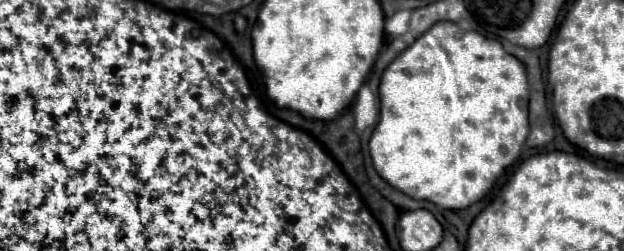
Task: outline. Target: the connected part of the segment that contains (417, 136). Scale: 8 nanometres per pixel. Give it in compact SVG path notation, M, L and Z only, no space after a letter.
M439 21L435 23L429 31L425 31L419 39L415 39L413 45L409 45L397 59L393 59L387 69L381 75L381 83L379 83L379 99L381 99L381 111L379 111L379 123L373 129L371 141L369 141L369 149L371 149L371 159L373 165L377 169L377 173L391 183L395 189L403 191L405 195L413 197L413 199L427 199L431 203L435 203L441 209L465 209L473 203L477 203L479 199L483 199L493 183L503 175L505 167L509 167L521 153L521 147L527 139L529 133L529 121L527 121L527 105L529 105L529 85L527 85L527 75L525 75L525 67L523 63L509 55L503 45L499 41L487 39L485 35L477 31L463 31L453 23L453 21Z

